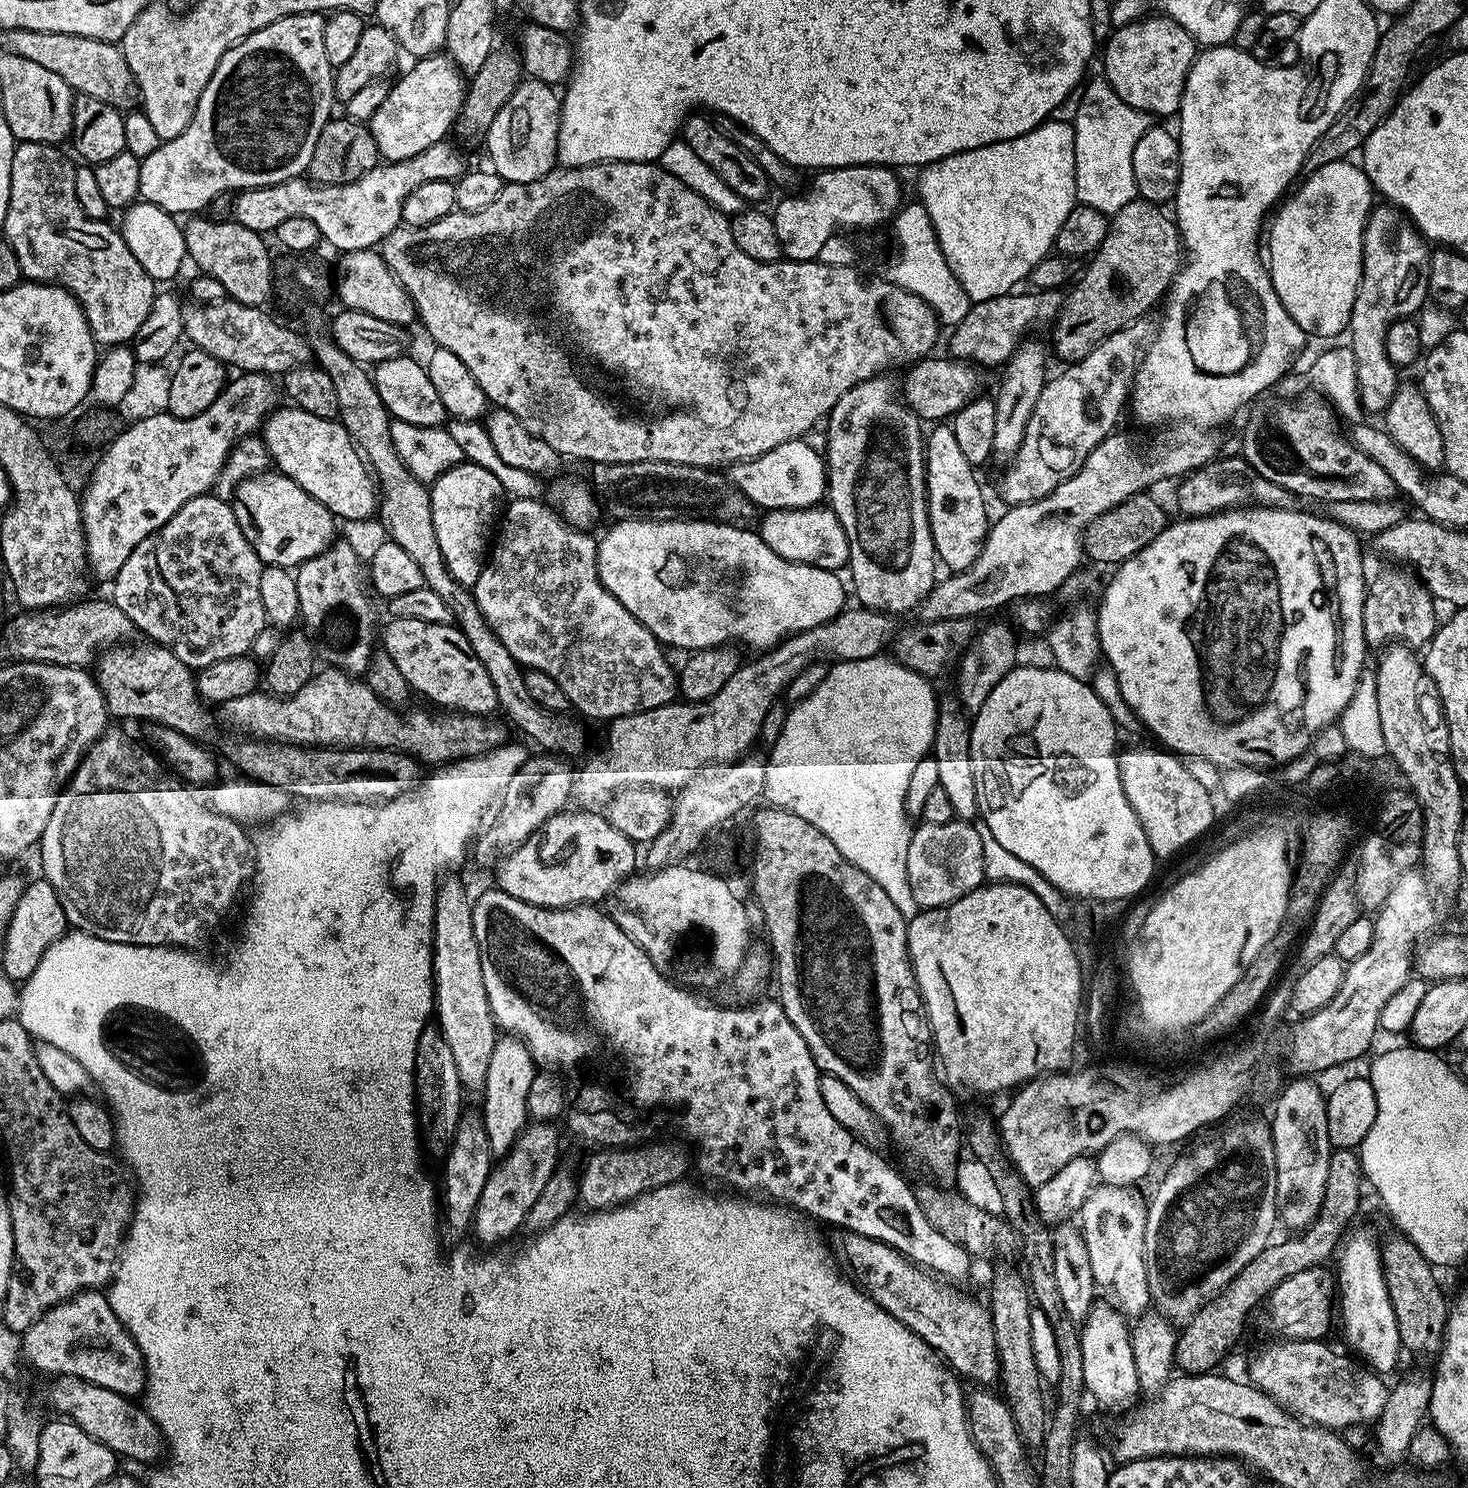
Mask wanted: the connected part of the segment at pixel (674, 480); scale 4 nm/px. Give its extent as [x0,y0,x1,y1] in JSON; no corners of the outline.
[591,460,757,526]

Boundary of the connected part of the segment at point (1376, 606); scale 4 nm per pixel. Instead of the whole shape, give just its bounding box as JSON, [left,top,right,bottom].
[1363,568,1438,648]

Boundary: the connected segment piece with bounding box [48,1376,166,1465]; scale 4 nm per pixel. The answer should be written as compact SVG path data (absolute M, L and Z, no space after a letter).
M59 1376L48 1396L59 1415L77 1424L90 1437L109 1447L117 1457L155 1465L165 1455L166 1445L160 1428L137 1401L105 1387L94 1386L77 1376Z

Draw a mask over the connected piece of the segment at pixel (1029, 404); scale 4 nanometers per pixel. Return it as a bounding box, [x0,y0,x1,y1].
[992,339,1048,466]

